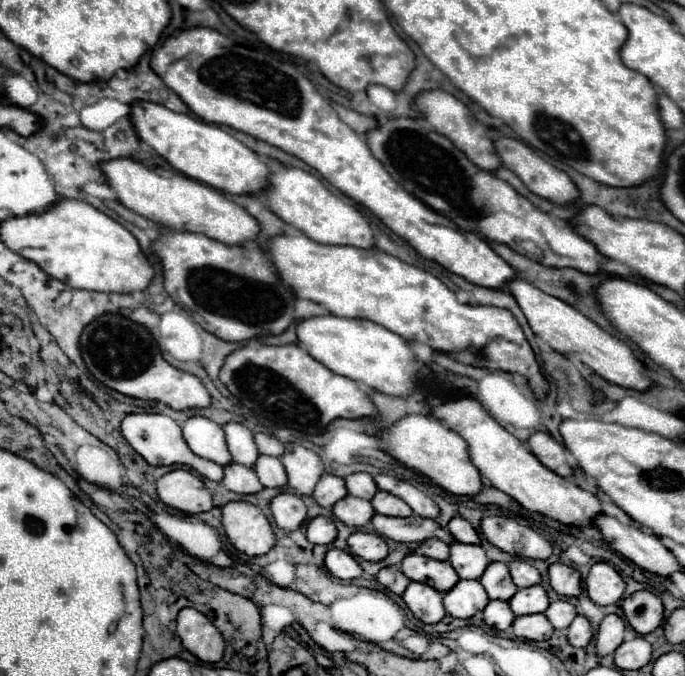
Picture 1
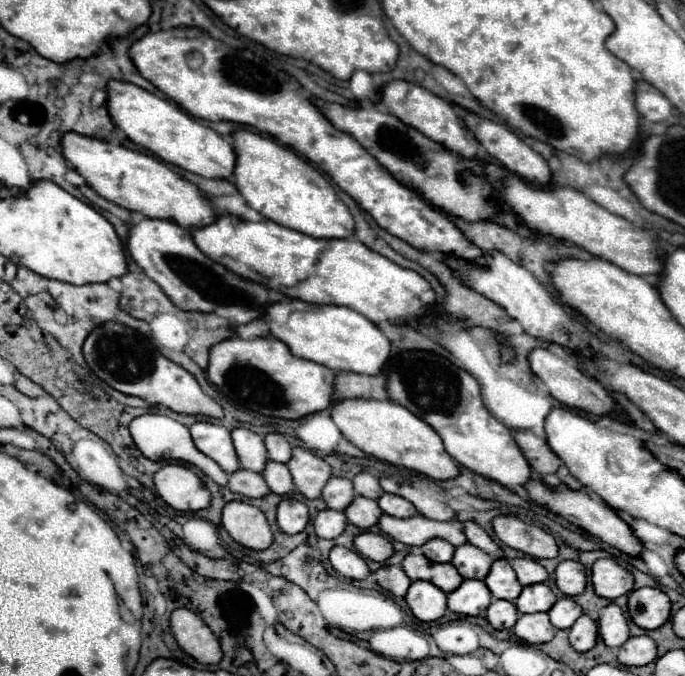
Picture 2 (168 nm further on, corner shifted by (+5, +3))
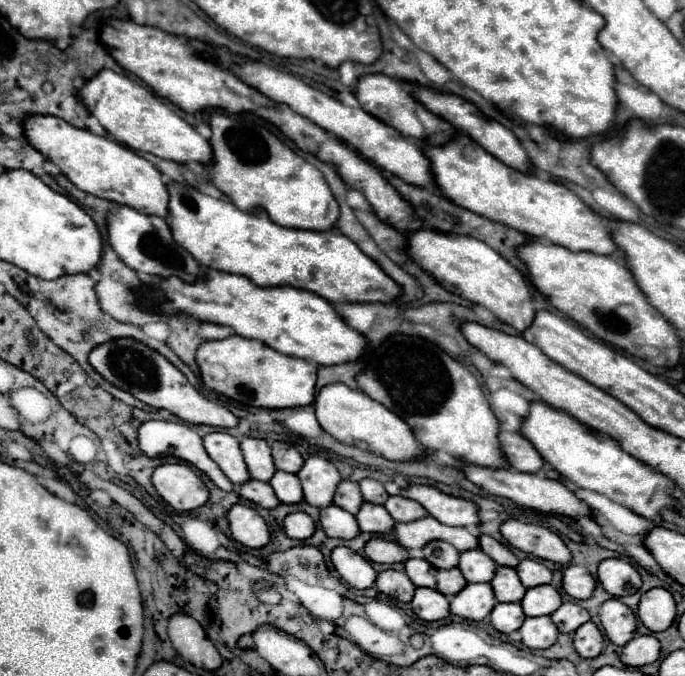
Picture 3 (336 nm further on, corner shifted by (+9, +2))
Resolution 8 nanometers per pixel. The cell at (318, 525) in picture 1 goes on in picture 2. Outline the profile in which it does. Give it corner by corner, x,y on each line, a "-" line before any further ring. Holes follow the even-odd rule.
323,509
323,511
319,511
319,515
313,521
313,525
315,525
315,533
319,537
323,537
323,539
335,539
335,537
339,537
345,531
345,527
349,525
349,521
347,521
345,513
341,513
341,511

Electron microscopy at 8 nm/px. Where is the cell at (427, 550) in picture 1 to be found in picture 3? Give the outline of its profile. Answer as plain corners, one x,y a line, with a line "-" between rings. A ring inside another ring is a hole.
435,540
423,548
423,558
435,568
455,568
459,562
459,550
453,548
449,542

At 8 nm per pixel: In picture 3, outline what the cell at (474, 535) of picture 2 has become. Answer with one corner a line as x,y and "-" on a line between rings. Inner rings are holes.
481,534
479,536
479,548
487,554
487,556
491,556
499,566
511,566
511,568
515,568
517,566
517,556
507,548
507,546
503,546
501,542
497,542
495,538
491,538
491,536
487,536
487,534

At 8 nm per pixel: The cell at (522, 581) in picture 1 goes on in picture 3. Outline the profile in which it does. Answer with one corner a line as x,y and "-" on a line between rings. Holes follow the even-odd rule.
533,558
521,560
515,570
517,570
517,576
525,588
533,588
533,586
551,582
551,570

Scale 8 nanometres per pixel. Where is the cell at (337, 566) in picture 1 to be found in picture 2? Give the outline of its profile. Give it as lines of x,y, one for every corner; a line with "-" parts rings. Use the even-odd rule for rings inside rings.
333,547
331,553
329,553
329,561
331,561
333,569
347,579
363,581
371,573
365,559
357,551
351,551
351,549
345,549
345,547

